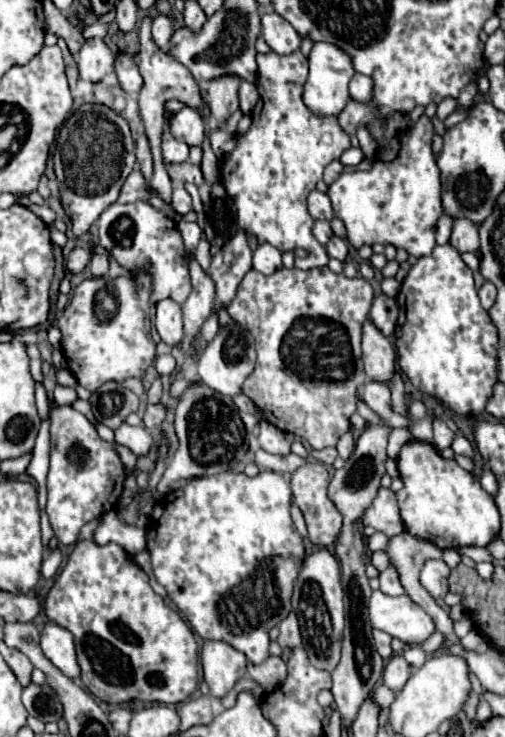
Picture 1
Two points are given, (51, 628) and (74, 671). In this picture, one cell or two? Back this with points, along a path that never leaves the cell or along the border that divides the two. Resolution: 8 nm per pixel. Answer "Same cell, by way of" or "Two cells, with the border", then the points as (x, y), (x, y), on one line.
Same cell, by way of (56, 651)

